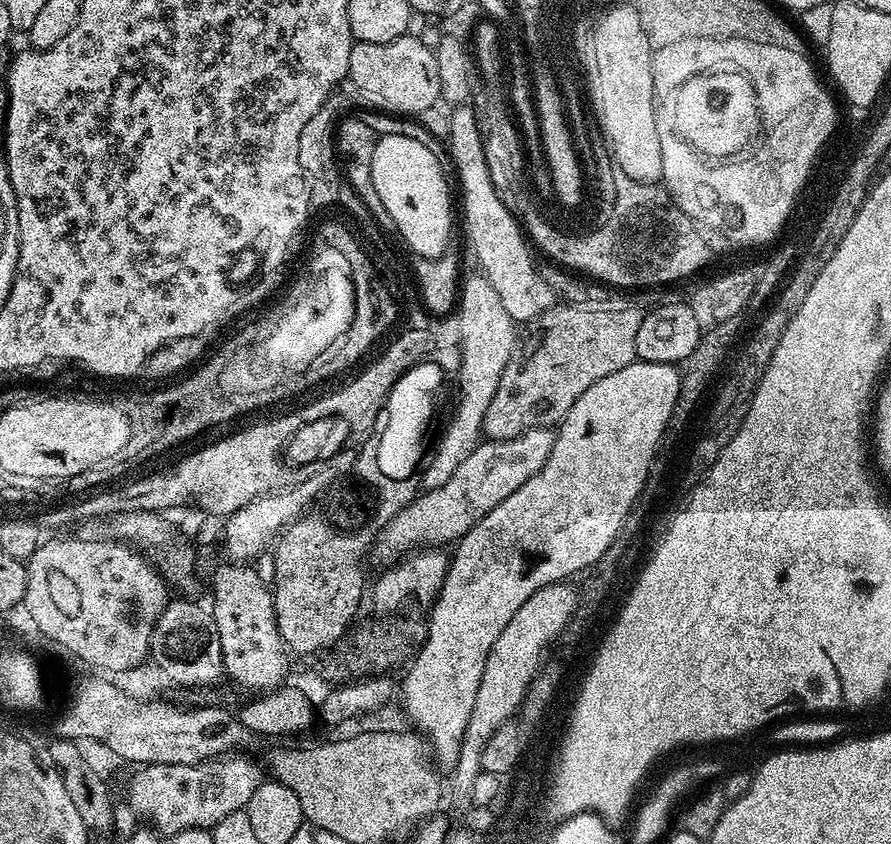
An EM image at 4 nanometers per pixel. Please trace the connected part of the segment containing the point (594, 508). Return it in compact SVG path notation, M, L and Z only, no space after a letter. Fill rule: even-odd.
M636 360L622 366L622 370L614 370L614 374L606 374L606 378L598 378L598 382L594 382L594 386L590 386L590 390L582 393L582 398L578 398L578 402L574 402L574 406L570 406L570 410L560 421L552 453L550 458L546 458L546 466L542 466L542 470L538 470L538 474L534 474L534 478L530 478L522 486L518 486L518 490L514 490L514 494L510 494L510 498L502 498L502 502L498 502L498 506L494 506L494 510L490 510L490 514L486 514L466 535L455 541L456 553L454 551L451 553L444 585L440 587L440 593L430 605L432 617L428 620L428 637L425 638L420 653L413 658L412 665L409 666L408 673L404 676L404 681L398 684L398 700L404 703L404 712L408 715L409 722L413 724L409 725L417 733L426 737L431 751L432 748L436 751L437 761L435 760L435 763L441 769L451 770L456 767L460 747L466 734L466 726L470 722L470 714L474 710L474 698L478 698L482 670L486 670L486 658L490 654L490 646L494 646L498 634L502 634L502 630L506 630L506 622L510 622L510 618L514 618L514 614L518 614L518 606L522 606L522 602L526 602L526 598L530 598L530 594L542 590L542 586L559 584L572 578L568 576L578 575L577 577L579 577L586 573L592 564L598 562L598 558L606 552L607 547L614 542L619 531L622 530L623 519L634 506L639 491L642 490L647 480L651 460L655 457L656 448L667 428L671 411L674 410L681 385L681 373L681 369L675 364Z

